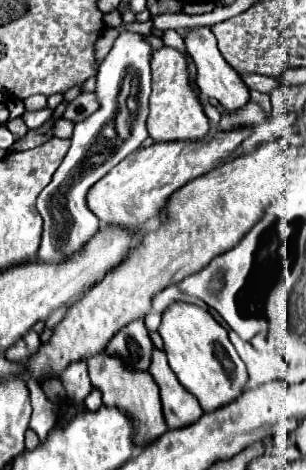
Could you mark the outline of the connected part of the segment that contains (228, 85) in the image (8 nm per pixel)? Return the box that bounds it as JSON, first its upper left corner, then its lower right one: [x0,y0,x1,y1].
[184,27,250,113]

